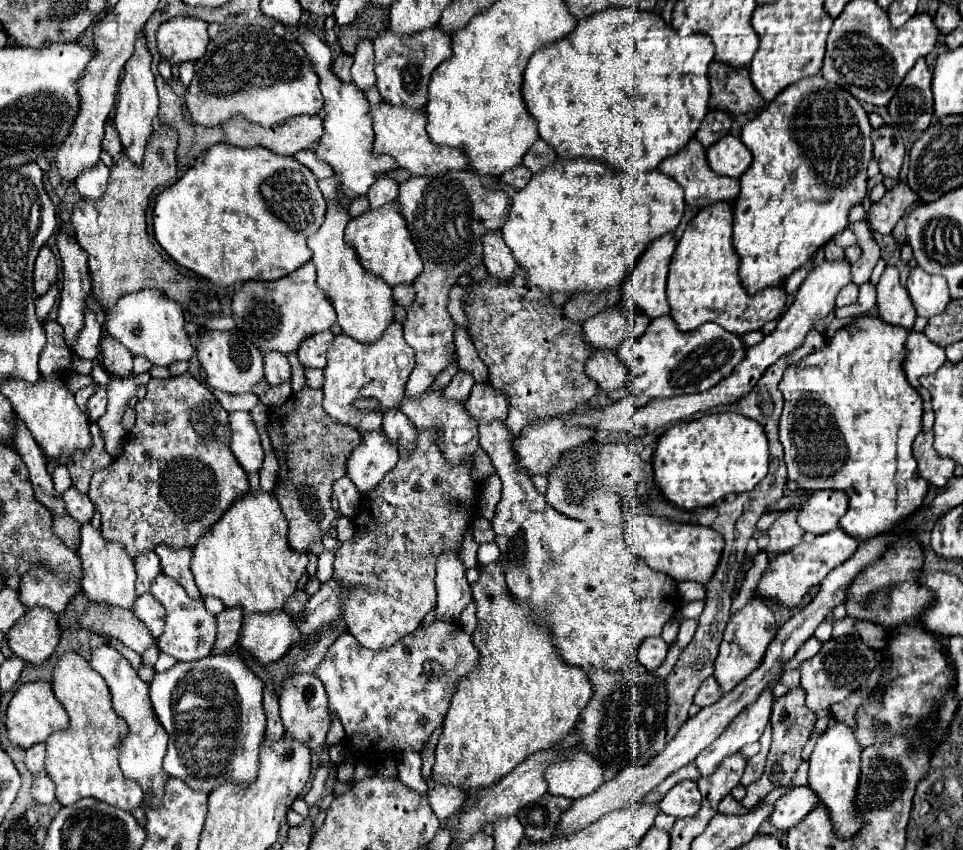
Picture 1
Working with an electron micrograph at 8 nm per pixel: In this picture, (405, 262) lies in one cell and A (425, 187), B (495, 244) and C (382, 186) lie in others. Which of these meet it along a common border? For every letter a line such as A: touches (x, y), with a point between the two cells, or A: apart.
A: touches (411, 239)
B: apart
C: touches (383, 204)

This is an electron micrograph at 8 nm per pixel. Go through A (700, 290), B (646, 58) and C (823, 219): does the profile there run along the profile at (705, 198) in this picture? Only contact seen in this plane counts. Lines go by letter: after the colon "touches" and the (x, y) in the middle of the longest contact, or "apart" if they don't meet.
A: touches (714, 203)
B: touches (674, 153)
C: touches (739, 190)

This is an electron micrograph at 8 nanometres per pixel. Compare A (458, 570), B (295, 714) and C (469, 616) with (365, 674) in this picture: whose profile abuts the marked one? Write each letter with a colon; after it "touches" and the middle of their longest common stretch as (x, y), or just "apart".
A: touches (446, 622)
B: touches (324, 690)
C: touches (463, 629)

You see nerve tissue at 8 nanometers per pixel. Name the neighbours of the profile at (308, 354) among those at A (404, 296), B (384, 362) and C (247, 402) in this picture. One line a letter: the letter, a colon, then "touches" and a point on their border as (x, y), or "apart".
A: apart
B: touches (327, 352)
C: apart

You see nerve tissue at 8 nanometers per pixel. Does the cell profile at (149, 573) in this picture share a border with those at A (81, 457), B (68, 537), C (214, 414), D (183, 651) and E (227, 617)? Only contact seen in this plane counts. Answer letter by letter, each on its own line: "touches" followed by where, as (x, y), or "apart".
A: apart
B: apart
C: touches (143, 551)
D: touches (153, 579)
E: apart

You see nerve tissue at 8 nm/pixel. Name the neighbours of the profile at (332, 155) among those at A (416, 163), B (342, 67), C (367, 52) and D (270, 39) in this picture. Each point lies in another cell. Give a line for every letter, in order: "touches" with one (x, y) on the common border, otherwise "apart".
A: touches (374, 139)
B: touches (337, 75)
C: touches (357, 86)
D: touches (315, 73)

